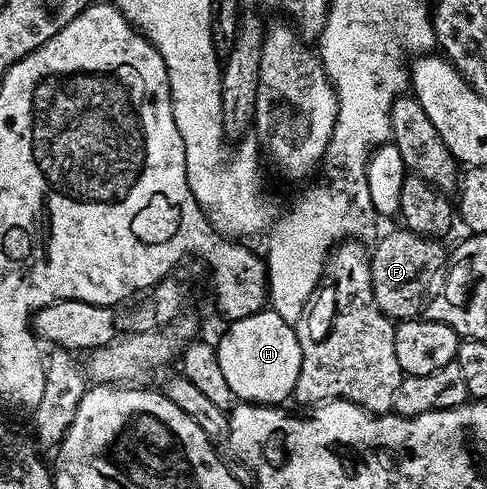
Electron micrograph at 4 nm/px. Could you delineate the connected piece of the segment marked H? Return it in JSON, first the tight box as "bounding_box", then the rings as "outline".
{"bounding_box":[216,308,300,406],"outline":[[[264,308],[248,317],[231,321],[228,330],[216,342],[217,357],[223,369],[224,378],[231,387],[235,399],[245,403],[269,404],[271,406],[283,405],[293,395],[296,378],[299,377],[300,344],[297,329],[286,322],[271,308]]]}

